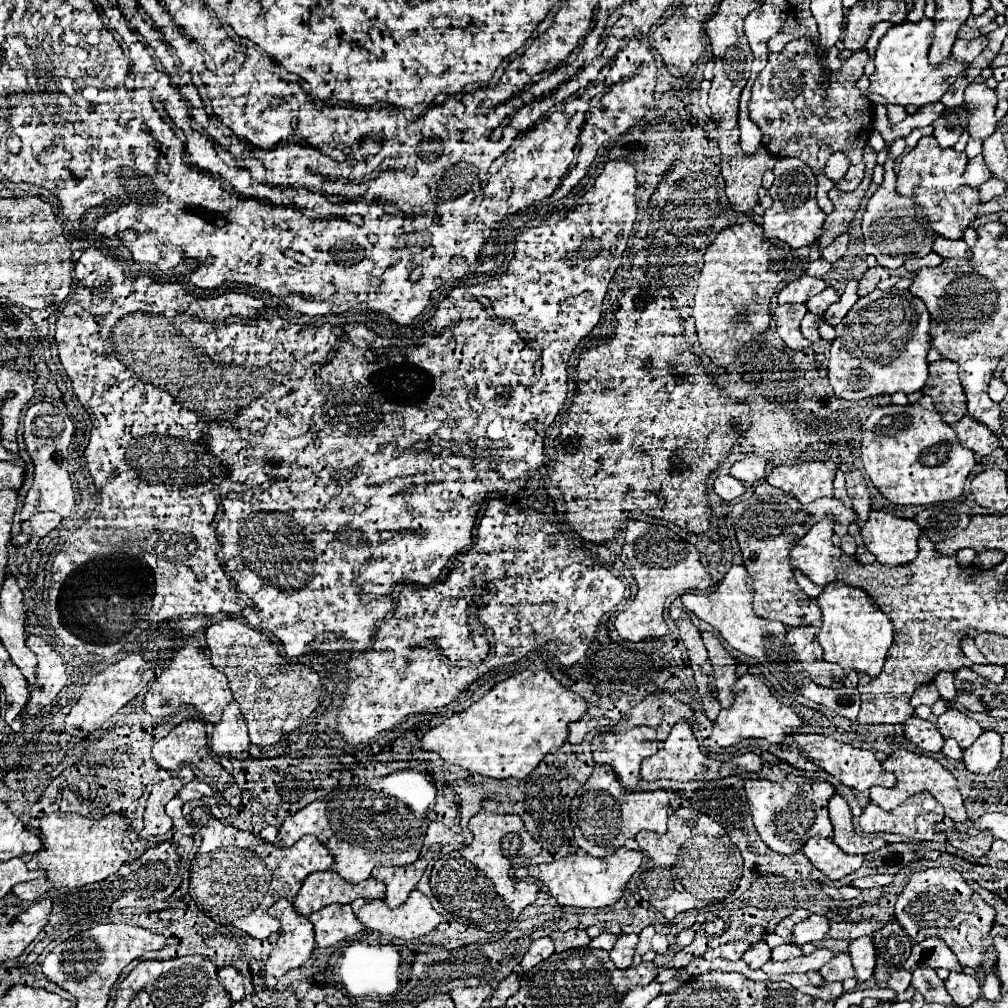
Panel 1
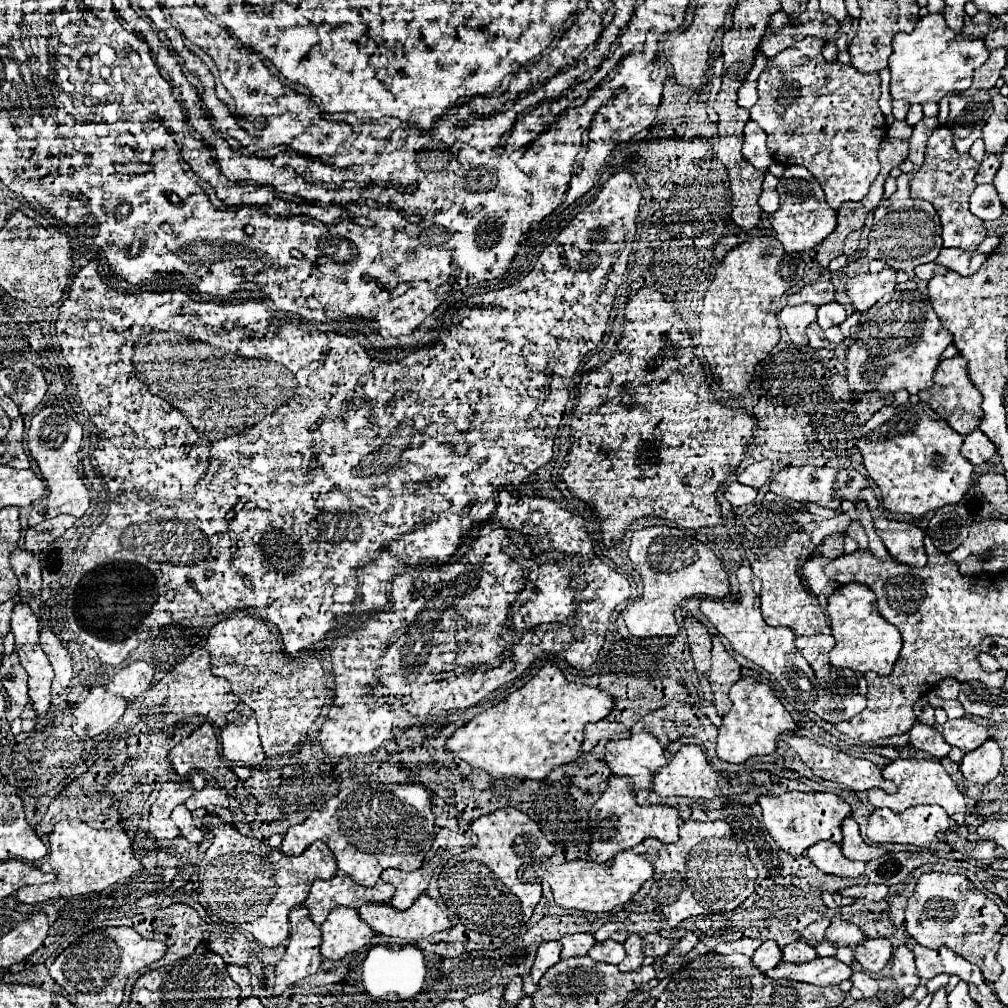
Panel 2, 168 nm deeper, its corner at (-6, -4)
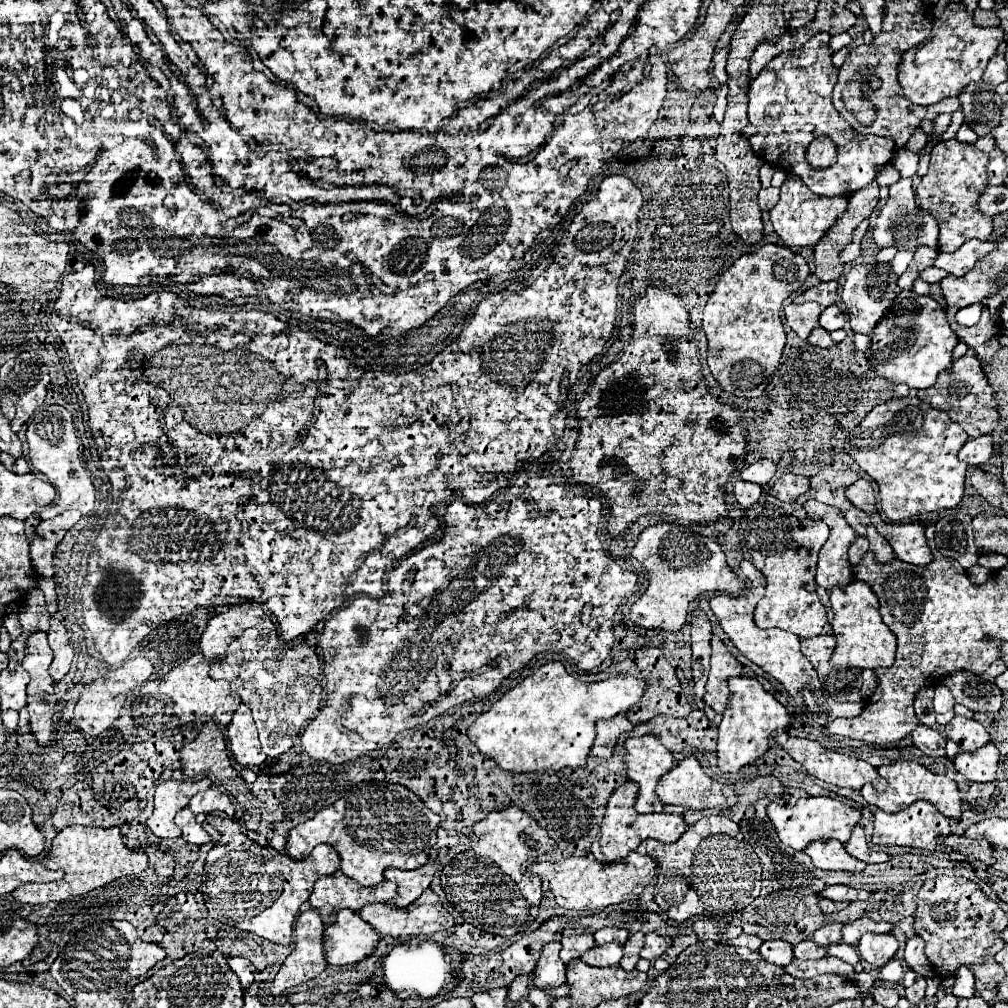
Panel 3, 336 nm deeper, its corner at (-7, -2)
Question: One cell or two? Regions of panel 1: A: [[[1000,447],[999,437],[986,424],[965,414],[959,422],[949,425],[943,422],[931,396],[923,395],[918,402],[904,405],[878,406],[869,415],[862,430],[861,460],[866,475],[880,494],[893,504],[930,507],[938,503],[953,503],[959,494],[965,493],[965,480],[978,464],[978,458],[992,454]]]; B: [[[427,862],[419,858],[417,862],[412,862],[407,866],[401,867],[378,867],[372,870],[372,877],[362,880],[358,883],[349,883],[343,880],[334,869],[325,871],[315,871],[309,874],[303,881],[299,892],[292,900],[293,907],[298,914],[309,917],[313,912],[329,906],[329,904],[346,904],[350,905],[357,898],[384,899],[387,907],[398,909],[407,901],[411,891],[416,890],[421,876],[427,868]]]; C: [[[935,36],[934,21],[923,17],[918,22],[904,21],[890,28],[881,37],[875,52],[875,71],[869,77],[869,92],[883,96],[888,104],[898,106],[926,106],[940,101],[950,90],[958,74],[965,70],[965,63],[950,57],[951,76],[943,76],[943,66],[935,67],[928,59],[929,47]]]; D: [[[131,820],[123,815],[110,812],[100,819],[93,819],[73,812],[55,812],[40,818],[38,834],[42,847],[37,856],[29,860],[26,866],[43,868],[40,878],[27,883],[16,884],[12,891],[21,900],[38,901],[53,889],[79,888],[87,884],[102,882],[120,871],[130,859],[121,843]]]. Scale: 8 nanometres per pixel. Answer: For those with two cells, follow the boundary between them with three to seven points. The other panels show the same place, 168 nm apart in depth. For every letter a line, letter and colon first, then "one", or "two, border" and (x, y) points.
A: two, border (953, 425), (952, 427), (956, 432), (958, 441), (967, 447), (977, 459)
B: two, border (371, 877), (378, 879), (385, 885), (384, 898)
C: one
D: one

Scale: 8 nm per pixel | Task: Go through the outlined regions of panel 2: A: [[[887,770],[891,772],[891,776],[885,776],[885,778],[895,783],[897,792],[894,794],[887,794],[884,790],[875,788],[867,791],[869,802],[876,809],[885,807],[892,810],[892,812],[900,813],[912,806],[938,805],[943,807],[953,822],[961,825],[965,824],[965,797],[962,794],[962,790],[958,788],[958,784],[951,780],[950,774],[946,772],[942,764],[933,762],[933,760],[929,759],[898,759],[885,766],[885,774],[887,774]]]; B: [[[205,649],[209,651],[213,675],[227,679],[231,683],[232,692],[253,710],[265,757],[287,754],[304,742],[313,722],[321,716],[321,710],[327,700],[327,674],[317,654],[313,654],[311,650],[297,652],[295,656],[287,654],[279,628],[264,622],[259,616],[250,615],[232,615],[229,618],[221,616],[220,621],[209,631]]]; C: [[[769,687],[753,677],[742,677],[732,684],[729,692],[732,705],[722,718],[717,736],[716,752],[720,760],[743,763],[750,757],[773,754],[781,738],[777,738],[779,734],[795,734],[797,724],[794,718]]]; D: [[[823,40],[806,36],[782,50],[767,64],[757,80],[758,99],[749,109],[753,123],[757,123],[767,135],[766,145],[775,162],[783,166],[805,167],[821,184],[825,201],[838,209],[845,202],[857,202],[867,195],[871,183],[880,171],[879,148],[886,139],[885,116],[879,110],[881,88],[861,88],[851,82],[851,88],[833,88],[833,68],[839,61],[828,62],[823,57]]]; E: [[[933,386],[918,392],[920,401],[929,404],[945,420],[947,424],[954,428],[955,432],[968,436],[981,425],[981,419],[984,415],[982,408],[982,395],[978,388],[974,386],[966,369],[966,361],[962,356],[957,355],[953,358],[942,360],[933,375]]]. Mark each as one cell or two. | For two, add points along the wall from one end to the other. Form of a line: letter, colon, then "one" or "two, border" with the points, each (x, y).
A: one
B: one
C: one
D: one
E: one

